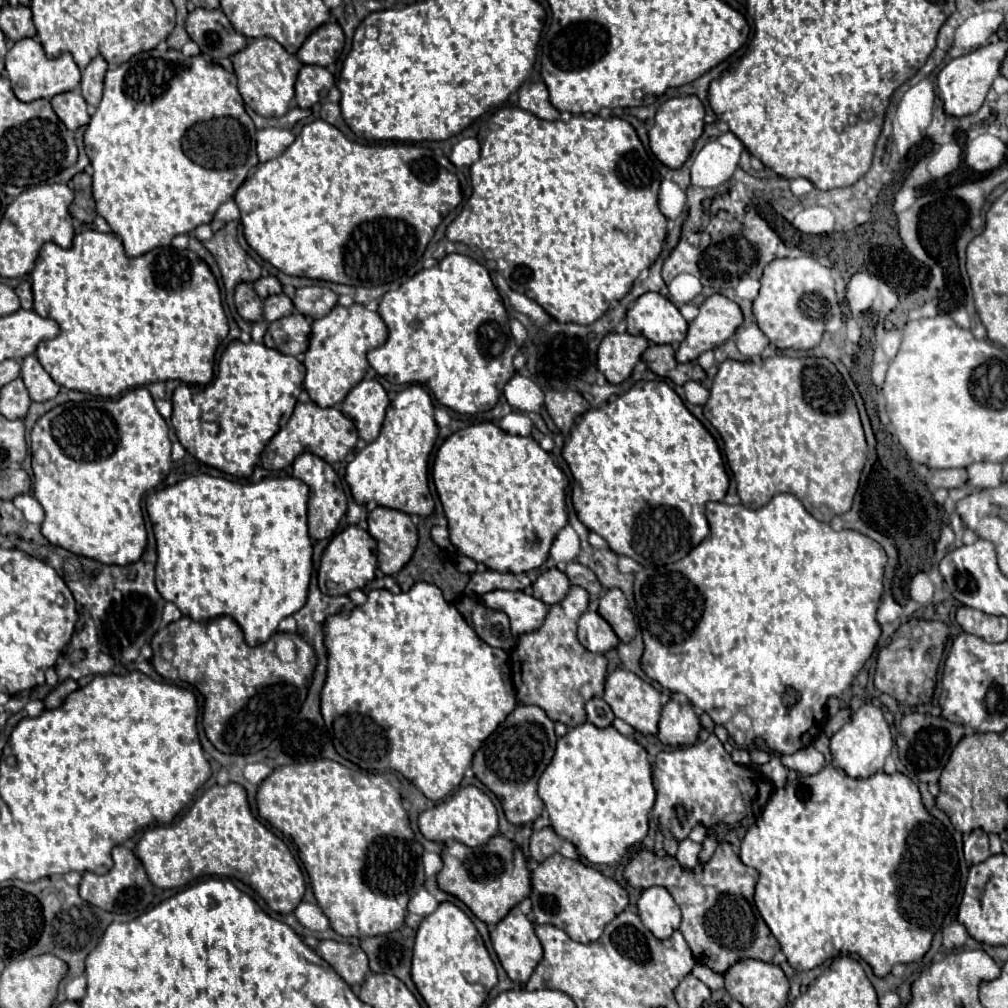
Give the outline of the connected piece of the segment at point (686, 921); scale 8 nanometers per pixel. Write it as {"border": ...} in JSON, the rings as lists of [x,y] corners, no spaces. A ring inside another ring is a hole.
{"border":[[[721,843],[709,863],[699,863],[691,871],[681,869],[675,857],[657,857],[651,851],[641,851],[627,865],[625,879],[629,885],[639,889],[663,885],[673,895],[683,913],[679,931],[689,943],[695,961],[705,963],[717,973],[725,973],[741,959],[759,959],[769,963],[779,951],[777,939],[763,923],[753,903],[759,873],[753,867],[743,865],[729,843]]]}

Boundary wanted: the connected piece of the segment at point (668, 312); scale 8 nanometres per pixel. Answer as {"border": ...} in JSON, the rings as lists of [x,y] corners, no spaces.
{"border":[[[645,293],[627,311],[627,333],[643,335],[657,345],[677,345],[687,335],[687,321],[667,297]]]}

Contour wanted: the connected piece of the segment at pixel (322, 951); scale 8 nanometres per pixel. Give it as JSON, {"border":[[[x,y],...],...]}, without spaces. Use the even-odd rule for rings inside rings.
{"border":[[[319,941],[315,949],[349,985],[361,985],[369,971],[367,955],[361,947],[353,947],[341,941]]]}

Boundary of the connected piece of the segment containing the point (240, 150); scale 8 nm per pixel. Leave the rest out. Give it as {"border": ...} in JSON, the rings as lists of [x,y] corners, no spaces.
{"border":[[[151,49],[151,51],[143,51],[139,55],[133,55],[127,63],[119,65],[117,69],[107,71],[103,99],[101,99],[97,111],[93,113],[93,117],[91,117],[91,121],[89,121],[87,129],[85,129],[85,151],[87,151],[87,157],[91,159],[93,169],[95,169],[95,173],[93,173],[93,197],[95,197],[95,203],[97,203],[97,213],[101,217],[105,217],[105,221],[111,225],[113,233],[121,237],[125,253],[129,257],[139,257],[139,255],[155,249],[155,247],[169,245],[175,235],[191,233],[195,227],[199,227],[203,223],[211,223],[215,211],[219,209],[219,205],[223,205],[225,201],[229,201],[235,195],[235,191],[239,189],[239,185],[245,181],[249,169],[257,165],[255,125],[253,125],[251,117],[247,115],[243,99],[241,99],[241,95],[237,91],[237,77],[233,73],[225,71],[221,65],[209,63],[201,55],[197,55],[197,57],[185,57],[177,49],[167,49],[167,51]]]}

